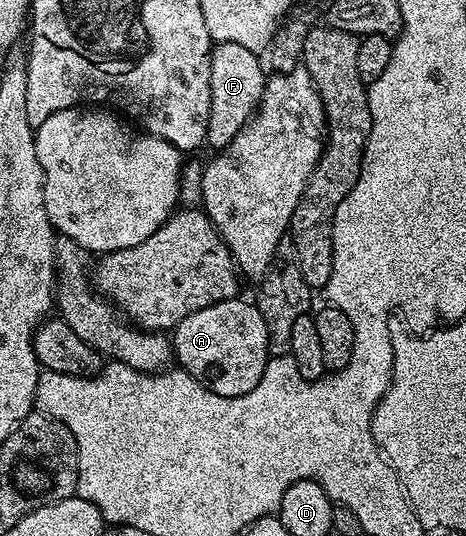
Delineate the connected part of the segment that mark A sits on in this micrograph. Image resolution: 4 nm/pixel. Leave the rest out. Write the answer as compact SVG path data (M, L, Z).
M240 300L202 307L202 311L186 315L186 319L182 319L182 323L178 323L170 333L179 368L223 397L237 397L254 391L262 379L262 371L266 371L270 364L266 322L260 308L251 300Z

